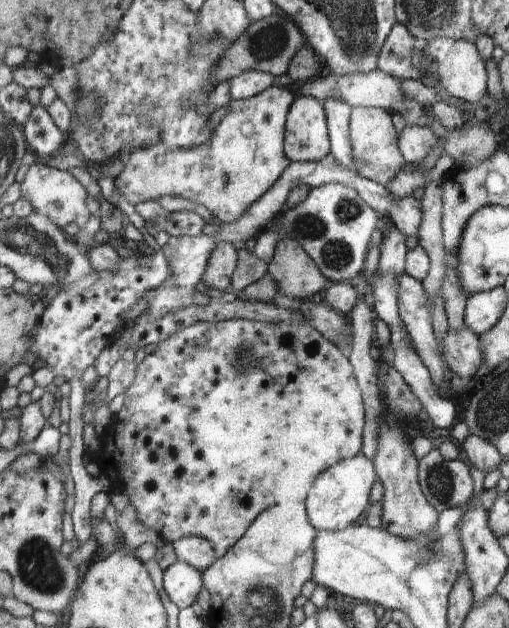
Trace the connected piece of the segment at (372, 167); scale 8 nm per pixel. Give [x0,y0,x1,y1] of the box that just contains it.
[350,106,405,186]

